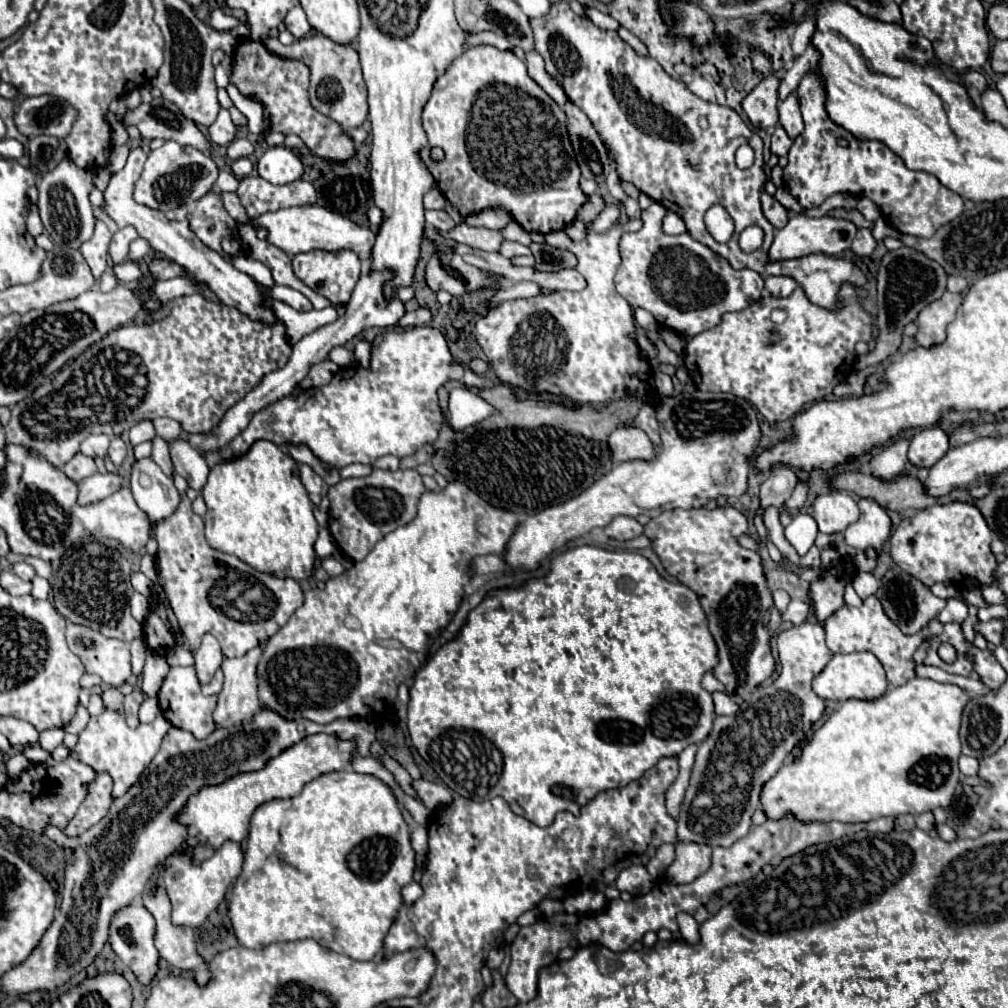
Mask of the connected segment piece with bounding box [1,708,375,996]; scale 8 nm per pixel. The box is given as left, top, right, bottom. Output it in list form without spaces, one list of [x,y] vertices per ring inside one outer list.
[[[265,708],[255,714],[249,724],[239,728],[217,728],[205,740],[197,740],[191,732],[181,728],[171,728],[159,754],[141,774],[139,782],[133,784],[123,798],[117,798],[109,814],[83,836],[69,838],[59,828],[47,824],[45,834],[65,852],[67,860],[61,908],[27,960],[3,974],[1,990],[5,994],[23,996],[33,990],[57,990],[65,986],[75,972],[89,966],[101,952],[109,936],[113,914],[129,904],[139,904],[161,860],[183,844],[187,830],[175,822],[173,816],[185,806],[187,798],[207,784],[221,784],[239,772],[263,768],[269,758],[317,732],[355,738],[361,756],[369,756],[369,746],[375,740],[375,726],[365,718],[333,720],[321,726],[311,720],[287,722]]]

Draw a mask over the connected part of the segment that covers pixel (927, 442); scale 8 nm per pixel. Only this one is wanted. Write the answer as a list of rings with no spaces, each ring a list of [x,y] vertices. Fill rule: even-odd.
[[[931,426],[913,436],[909,444],[909,462],[915,468],[931,468],[949,450],[949,438],[939,426]]]

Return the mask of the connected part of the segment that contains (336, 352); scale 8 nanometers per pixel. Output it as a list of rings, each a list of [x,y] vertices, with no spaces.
[[[345,346],[333,348],[333,350],[331,350],[331,354],[329,354],[329,360],[333,360],[335,364],[339,364],[341,368],[353,366],[353,354],[351,354],[351,350],[347,350]]]

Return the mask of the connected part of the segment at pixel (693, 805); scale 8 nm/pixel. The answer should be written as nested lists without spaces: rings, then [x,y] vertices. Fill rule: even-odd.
[[[803,622],[799,626],[793,626],[779,634],[777,638],[777,650],[781,658],[781,672],[779,678],[771,686],[757,688],[747,702],[739,706],[739,712],[731,718],[717,718],[713,726],[711,738],[719,742],[719,746],[727,746],[721,750],[709,750],[709,758],[717,758],[719,762],[715,766],[697,766],[691,772],[689,788],[685,792],[685,800],[681,806],[681,818],[677,824],[677,840],[679,842],[699,842],[707,844],[711,848],[715,846],[731,846],[739,838],[743,838],[751,828],[751,816],[759,806],[759,794],[763,784],[777,774],[781,764],[789,758],[793,746],[793,738],[805,738],[811,732],[811,726],[823,716],[825,704],[823,700],[811,690],[811,680],[827,666],[831,660],[831,650],[825,646],[823,628],[815,622]]]

